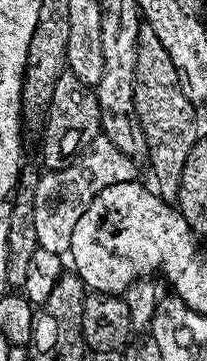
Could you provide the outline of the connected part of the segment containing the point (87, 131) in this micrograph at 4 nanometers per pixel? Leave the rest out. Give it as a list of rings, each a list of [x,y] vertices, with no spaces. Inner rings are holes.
[[[66,71],[55,86],[51,98],[48,118],[44,124],[41,138],[41,157],[46,170],[61,169],[69,164],[85,146],[101,133],[101,108],[97,94],[90,86],[79,83],[75,75]]]

